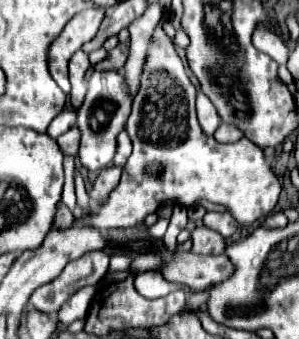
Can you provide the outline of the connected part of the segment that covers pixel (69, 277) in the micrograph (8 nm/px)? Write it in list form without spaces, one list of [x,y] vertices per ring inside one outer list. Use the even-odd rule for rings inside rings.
[[[89,251],[83,257],[69,261],[55,281],[43,285],[33,293],[29,303],[41,313],[55,313],[79,289],[87,285],[97,285],[107,271],[109,255],[105,251]]]

